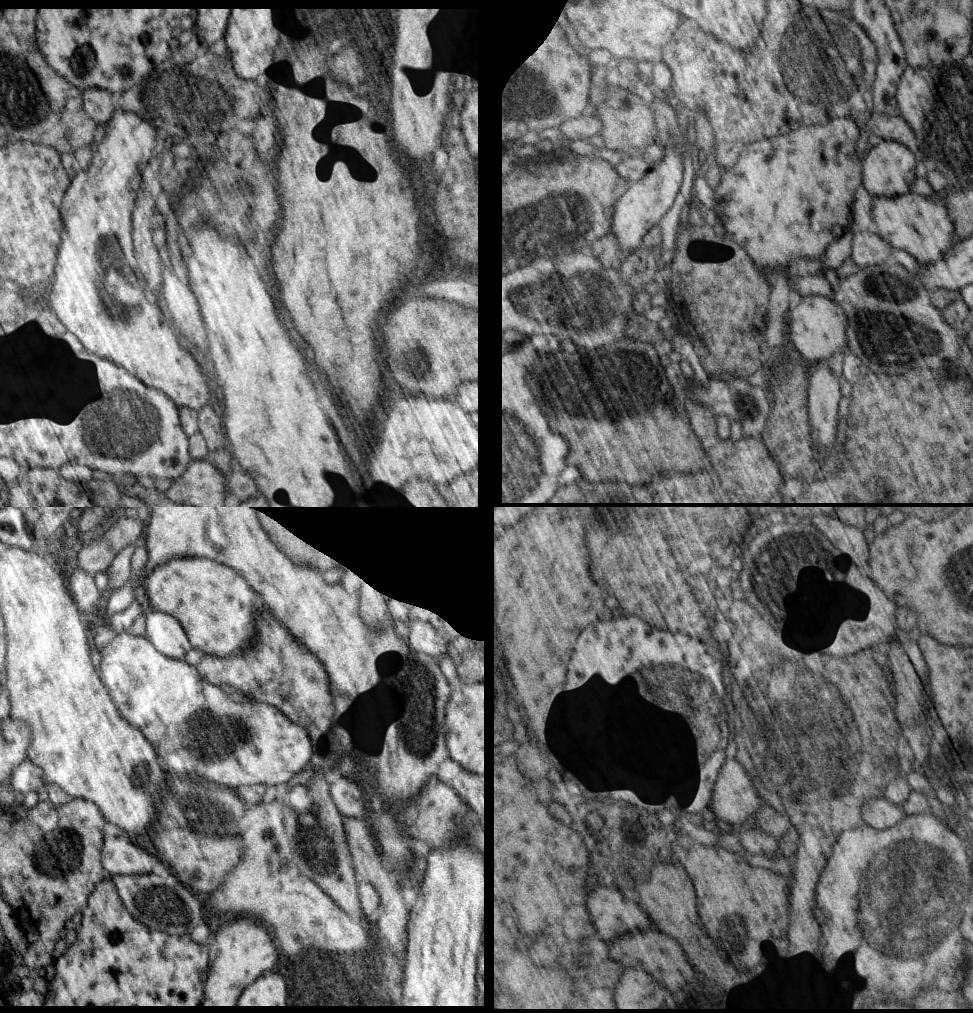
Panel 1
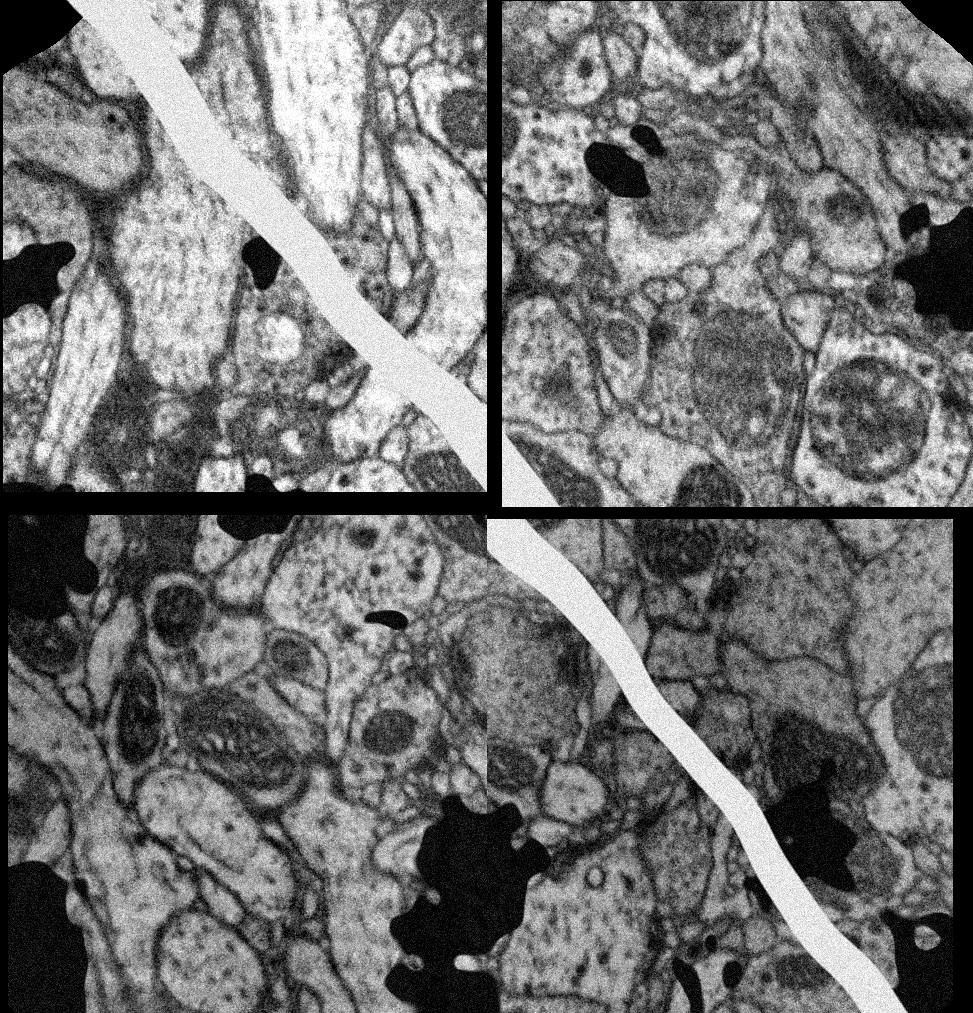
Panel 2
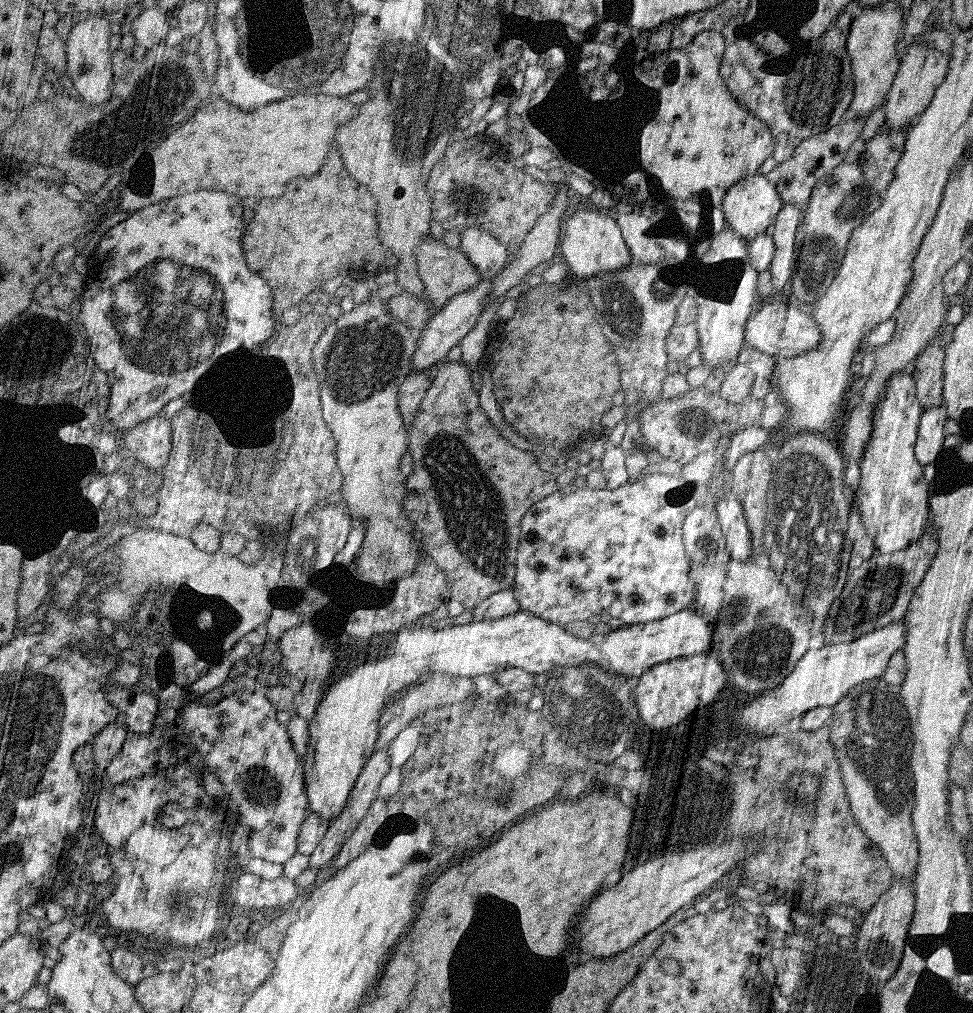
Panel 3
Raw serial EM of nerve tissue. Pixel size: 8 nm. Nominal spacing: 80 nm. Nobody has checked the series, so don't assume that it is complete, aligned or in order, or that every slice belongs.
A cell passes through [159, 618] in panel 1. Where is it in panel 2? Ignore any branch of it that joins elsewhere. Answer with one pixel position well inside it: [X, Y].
[221, 904]

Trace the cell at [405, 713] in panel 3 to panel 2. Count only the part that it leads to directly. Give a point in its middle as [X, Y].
[406, 306]

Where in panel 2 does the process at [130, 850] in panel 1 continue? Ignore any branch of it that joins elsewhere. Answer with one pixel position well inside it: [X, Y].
[308, 701]

